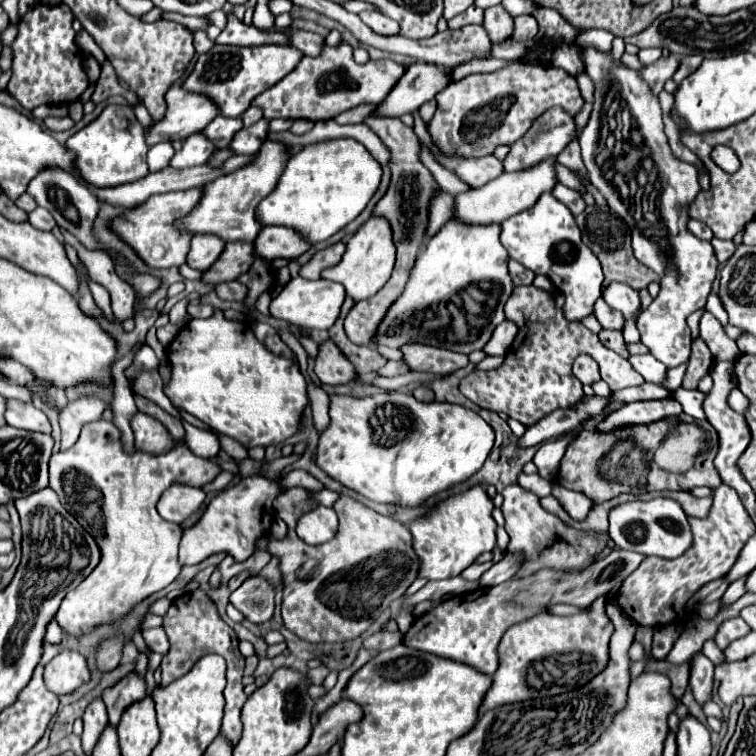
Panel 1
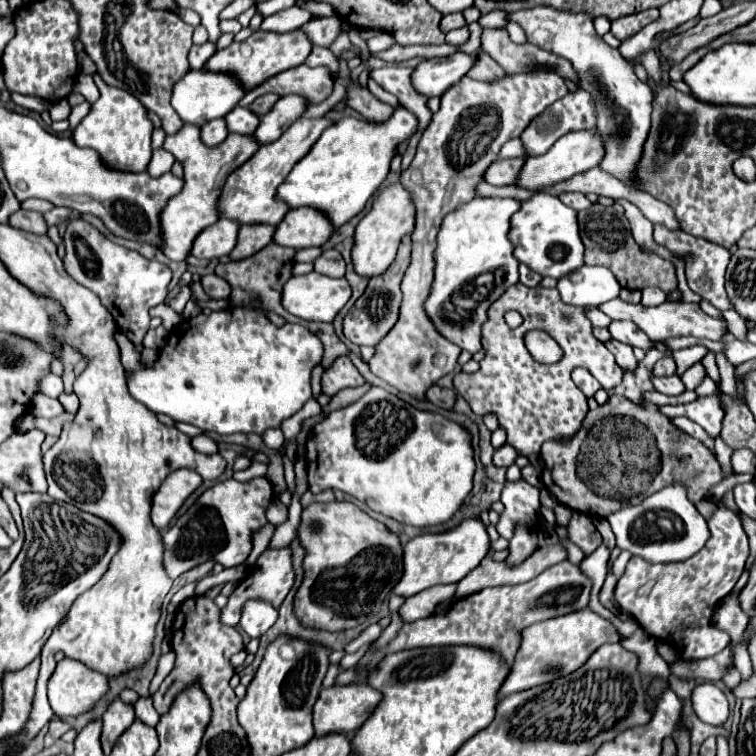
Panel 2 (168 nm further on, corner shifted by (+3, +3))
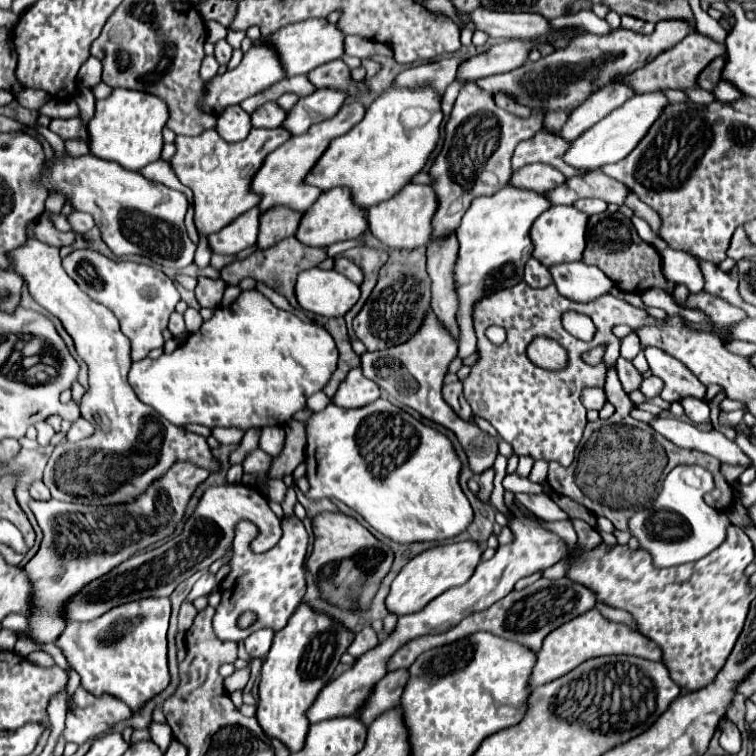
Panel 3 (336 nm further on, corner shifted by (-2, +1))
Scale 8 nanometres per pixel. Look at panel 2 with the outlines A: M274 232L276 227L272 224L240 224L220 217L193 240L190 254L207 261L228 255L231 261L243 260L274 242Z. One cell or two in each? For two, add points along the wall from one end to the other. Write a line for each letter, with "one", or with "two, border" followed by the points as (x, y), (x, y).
A: two, border (242, 224), (238, 229), (236, 244), (229, 255)

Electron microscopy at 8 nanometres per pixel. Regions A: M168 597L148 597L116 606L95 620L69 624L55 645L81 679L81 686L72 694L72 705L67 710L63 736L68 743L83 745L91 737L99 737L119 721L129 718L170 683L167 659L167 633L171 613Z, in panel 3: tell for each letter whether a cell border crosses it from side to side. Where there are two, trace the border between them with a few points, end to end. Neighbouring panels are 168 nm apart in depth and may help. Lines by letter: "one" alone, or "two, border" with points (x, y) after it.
A: two, border (81, 686), (96, 696), (105, 692), (110, 693), (121, 699), (133, 710)

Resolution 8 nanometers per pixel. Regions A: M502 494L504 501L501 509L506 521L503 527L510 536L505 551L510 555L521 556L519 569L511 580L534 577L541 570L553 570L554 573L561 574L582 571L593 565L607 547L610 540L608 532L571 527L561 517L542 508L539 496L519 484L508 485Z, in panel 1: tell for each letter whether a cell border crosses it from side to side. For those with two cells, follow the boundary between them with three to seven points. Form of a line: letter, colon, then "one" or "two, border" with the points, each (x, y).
A: one

